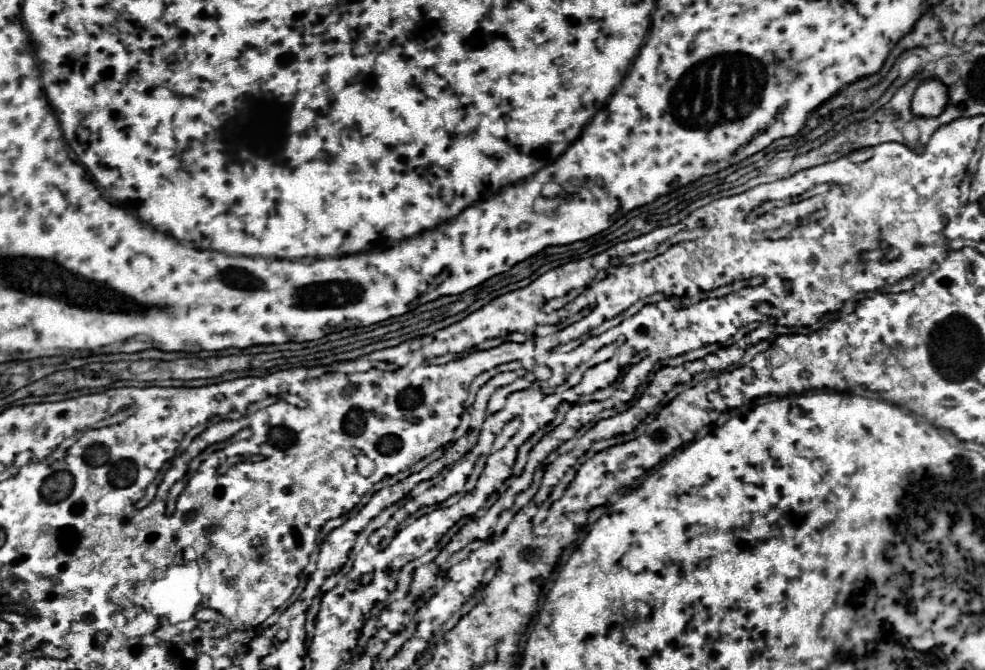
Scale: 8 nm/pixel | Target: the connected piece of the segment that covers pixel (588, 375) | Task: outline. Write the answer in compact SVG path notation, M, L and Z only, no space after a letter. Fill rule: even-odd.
M620 362L613 363L616 364L601 363L587 370L581 382L575 386L574 395L580 397L586 393L594 393L618 381L622 376L622 370L617 364Z

